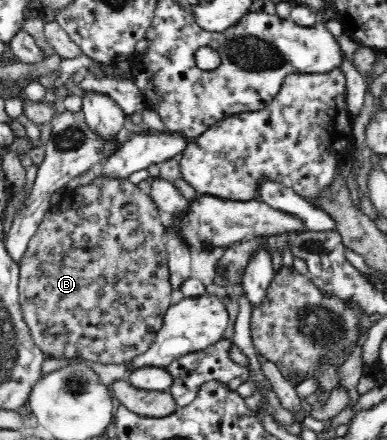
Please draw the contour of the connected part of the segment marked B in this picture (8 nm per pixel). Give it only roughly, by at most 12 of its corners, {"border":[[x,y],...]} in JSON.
{"border":[[127,177],[49,208],[18,263],[45,356],[123,364],[173,296]]}

